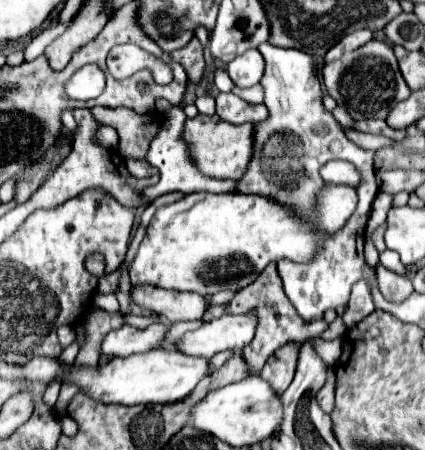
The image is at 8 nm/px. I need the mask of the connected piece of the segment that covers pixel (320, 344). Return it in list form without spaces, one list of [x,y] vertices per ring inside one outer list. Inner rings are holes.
[[[315,338],[315,350],[317,354],[329,362],[329,364],[335,364],[335,360],[339,360],[339,352],[341,352],[341,338],[337,340],[331,340],[331,342],[325,342],[321,338]]]

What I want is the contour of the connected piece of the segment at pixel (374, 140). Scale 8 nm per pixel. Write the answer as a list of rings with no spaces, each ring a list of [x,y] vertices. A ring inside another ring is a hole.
[[[343,128],[343,132],[345,132],[345,136],[347,136],[351,142],[355,142],[357,146],[361,146],[361,148],[365,148],[365,150],[379,150],[379,148],[383,148],[383,146],[391,146],[391,144],[393,144],[393,140],[389,140],[389,138],[373,136],[373,134],[361,134],[361,132],[351,130],[351,128]]]

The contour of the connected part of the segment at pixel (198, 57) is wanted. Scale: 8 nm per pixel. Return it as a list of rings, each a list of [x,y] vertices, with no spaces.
[[[193,38],[183,50],[173,52],[171,58],[185,68],[187,76],[193,82],[199,82],[199,78],[203,74],[203,68],[205,68],[205,60],[203,60],[203,46],[201,46],[201,42],[197,38]]]

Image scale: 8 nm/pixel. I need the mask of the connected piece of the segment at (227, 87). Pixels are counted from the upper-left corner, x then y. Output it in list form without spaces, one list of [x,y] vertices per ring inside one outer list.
[[[217,70],[215,72],[215,86],[219,88],[219,92],[231,92],[233,88],[235,88],[235,84],[233,84],[233,80],[227,76],[227,72],[225,70]]]

